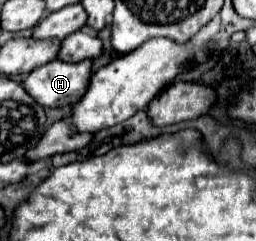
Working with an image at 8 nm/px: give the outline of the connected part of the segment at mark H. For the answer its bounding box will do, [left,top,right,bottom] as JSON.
[23,59,91,107]

